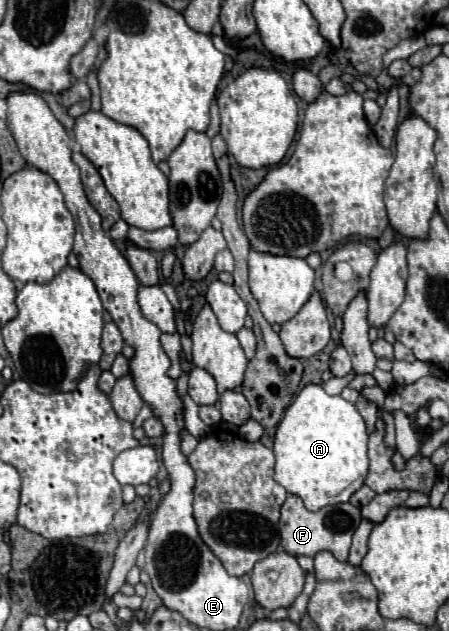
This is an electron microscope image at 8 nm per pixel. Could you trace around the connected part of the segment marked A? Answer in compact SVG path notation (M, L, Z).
M308 384L296 400L286 408L282 422L276 428L274 436L274 456L276 456L276 474L274 480L286 488L286 492L302 498L304 506L312 512L348 502L352 492L356 492L368 474L368 456L366 456L366 424L358 414L356 406L346 402L342 396L328 396L320 384Z

